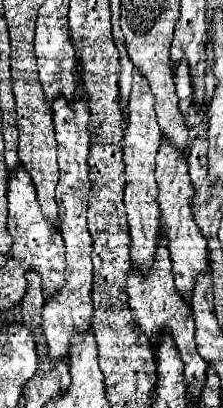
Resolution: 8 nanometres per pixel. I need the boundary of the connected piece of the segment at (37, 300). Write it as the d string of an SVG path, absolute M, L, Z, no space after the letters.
M29 272L29 276L27 276L27 294L21 300L21 312L23 312L23 324L31 332L39 330L43 306L45 306L45 296L41 292L41 278L35 272Z

